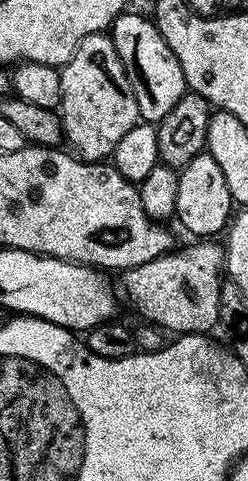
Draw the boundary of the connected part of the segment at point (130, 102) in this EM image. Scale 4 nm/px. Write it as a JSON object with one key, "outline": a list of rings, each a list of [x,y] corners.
{"outline":[[[111,34],[86,36],[59,72],[58,114],[63,138],[69,143],[67,146],[85,161],[107,160],[118,141],[122,141],[122,137],[126,137],[140,119],[134,89],[130,89],[126,69],[118,57],[118,49],[114,49]]]}

